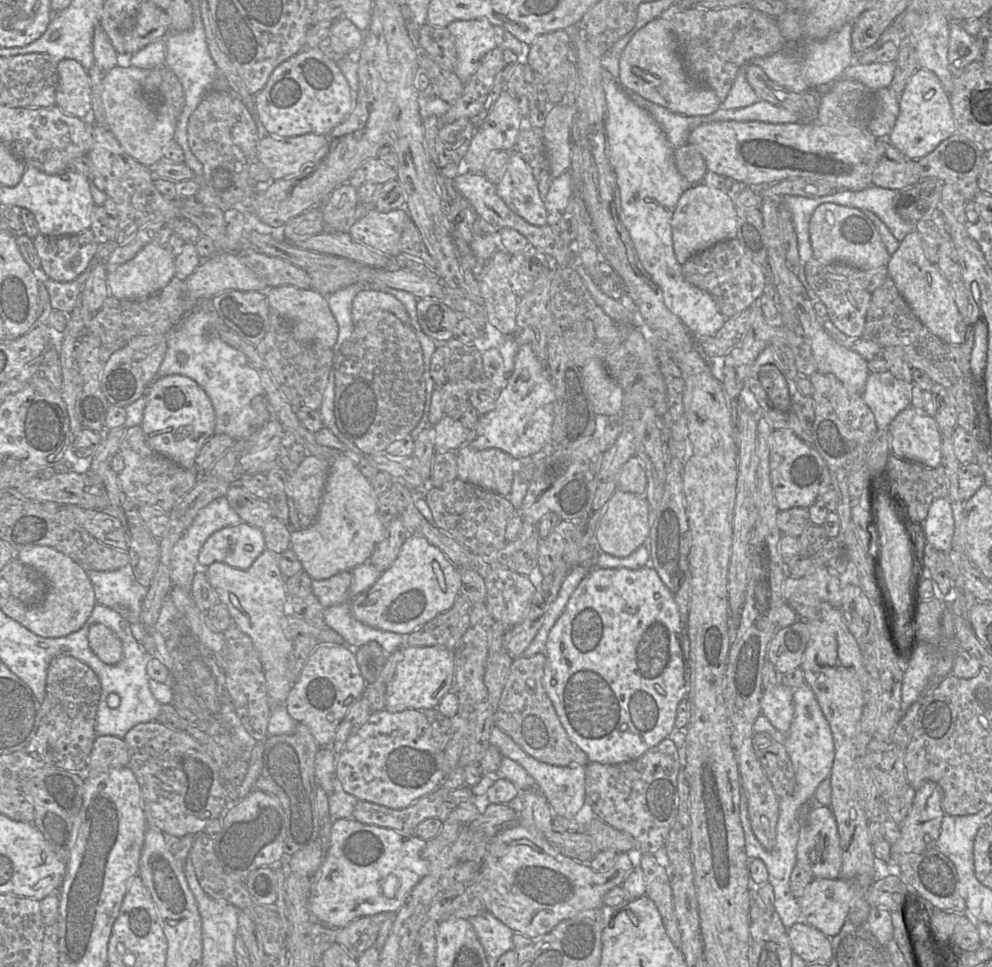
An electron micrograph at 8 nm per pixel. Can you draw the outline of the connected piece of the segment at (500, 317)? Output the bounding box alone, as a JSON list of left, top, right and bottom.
[480,249,519,335]

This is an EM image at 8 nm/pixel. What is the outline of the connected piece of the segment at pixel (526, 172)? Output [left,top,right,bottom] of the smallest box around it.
[496,150,548,226]

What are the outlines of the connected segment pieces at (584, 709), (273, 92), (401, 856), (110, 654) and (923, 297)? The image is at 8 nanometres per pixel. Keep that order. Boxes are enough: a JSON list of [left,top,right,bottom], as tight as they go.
[[543,566,690,764],[255,46,355,138],[309,818,428,928],[88,624,123,665],[886,229,965,345]]

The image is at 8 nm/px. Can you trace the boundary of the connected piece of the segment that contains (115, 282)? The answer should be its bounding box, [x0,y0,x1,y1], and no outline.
[107,243,175,300]

